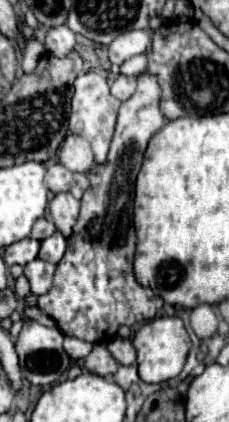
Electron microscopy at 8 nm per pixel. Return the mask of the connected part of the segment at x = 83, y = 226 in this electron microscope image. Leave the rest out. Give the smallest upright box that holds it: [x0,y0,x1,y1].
[36,73,164,343]

